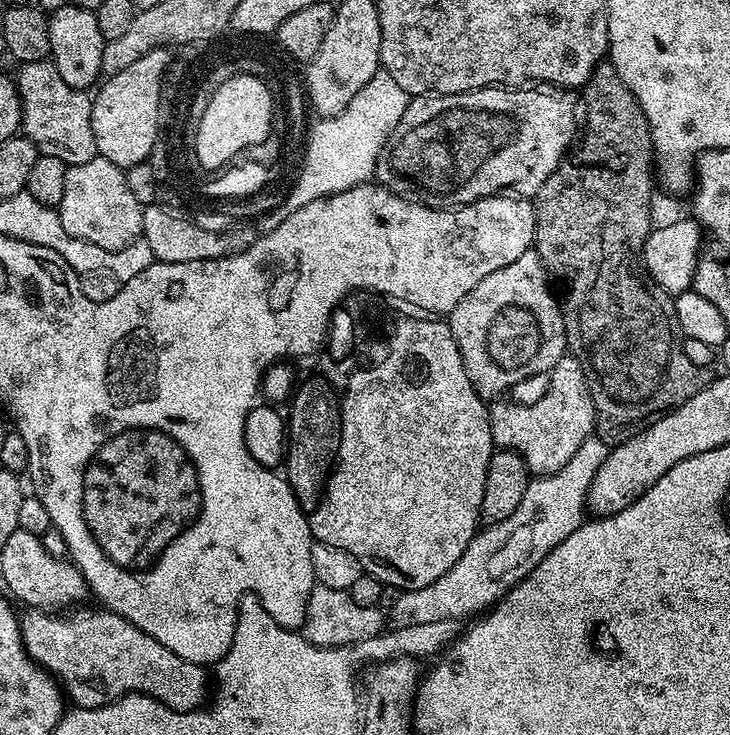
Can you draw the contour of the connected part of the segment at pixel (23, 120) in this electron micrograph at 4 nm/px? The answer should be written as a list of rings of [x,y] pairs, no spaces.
[[[51,59],[20,64],[14,72],[20,91],[20,126],[41,156],[53,156],[63,164],[90,162],[98,155],[92,129],[92,96],[85,89],[66,86]]]

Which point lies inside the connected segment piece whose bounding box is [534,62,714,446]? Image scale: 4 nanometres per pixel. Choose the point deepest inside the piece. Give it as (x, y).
(593, 214)

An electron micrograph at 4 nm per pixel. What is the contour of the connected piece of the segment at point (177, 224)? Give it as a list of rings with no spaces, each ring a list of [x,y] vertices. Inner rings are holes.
[[[163,203],[147,205],[142,218],[142,239],[150,242],[153,257],[161,264],[170,262],[206,262],[242,254],[250,245],[255,244],[257,231],[251,223],[240,224],[237,228],[228,228],[225,232],[215,232],[212,228],[203,228],[176,212]]]

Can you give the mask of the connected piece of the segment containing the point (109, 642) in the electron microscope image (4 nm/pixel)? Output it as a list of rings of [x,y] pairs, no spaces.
[[[29,607],[20,616],[20,633],[28,656],[56,677],[75,707],[100,708],[133,694],[154,698],[175,712],[194,712],[203,705],[200,703],[210,688],[204,685],[205,669],[201,665],[178,658],[158,638],[138,630],[138,626],[118,614],[82,609],[53,614]]]

